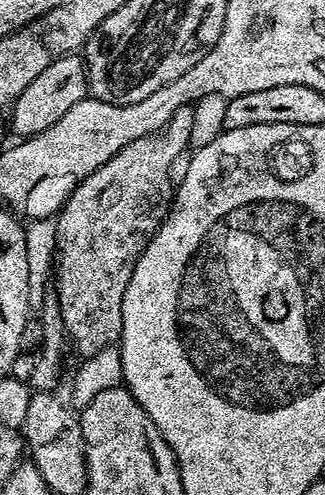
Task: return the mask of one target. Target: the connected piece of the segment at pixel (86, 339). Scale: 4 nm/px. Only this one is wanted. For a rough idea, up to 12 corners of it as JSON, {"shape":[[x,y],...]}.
{"shape":[[193,109],[66,195],[53,291],[80,356],[115,346]]}

